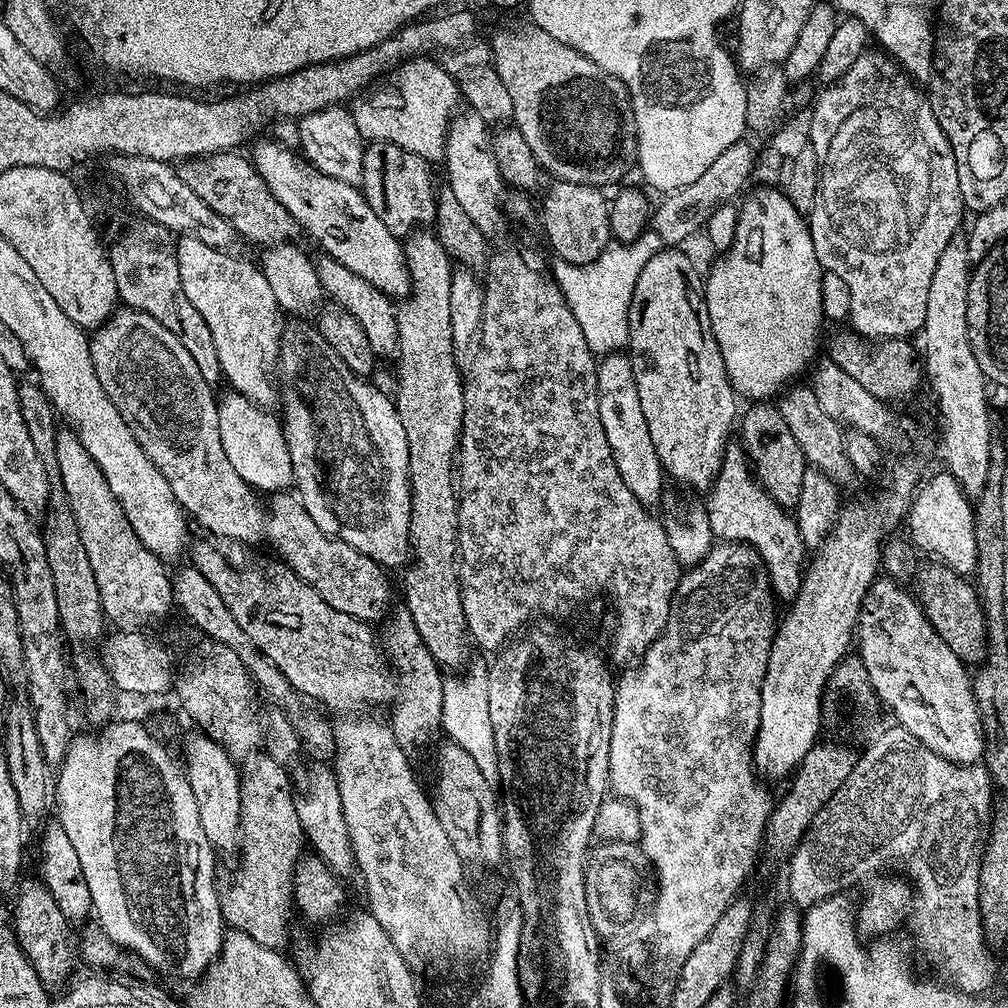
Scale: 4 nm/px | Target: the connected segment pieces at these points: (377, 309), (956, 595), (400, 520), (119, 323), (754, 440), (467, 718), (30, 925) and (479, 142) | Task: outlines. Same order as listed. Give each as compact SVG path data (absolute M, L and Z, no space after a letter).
M317 255L314 263L325 297L357 319L370 340L373 354L377 358L395 357L398 350L398 322L396 321L397 305L394 303L393 297L387 296L382 290L376 289L373 284L366 282L366 278L354 274L354 270L350 270L342 262L335 260L333 256Z
M942 563L928 564L926 570L921 569L917 575L919 578L916 598L919 605L931 622L931 626L936 629L938 636L944 640L950 650L960 657L964 664L974 666L983 660L987 652L985 614L981 609L975 585Z
M296 322L293 328L285 327L280 338L280 363L278 365L278 404L284 407L282 415L282 427L286 446L290 450L290 462L292 463L293 485L297 490L300 500L306 506L307 513L317 523L323 533L335 540L346 542L354 546L364 556L369 556L375 564L385 570L391 568L403 569L410 560L410 545L408 535L410 534L410 522L412 521L412 487L408 481L408 447L406 446L406 430L402 430L402 418L398 418L393 397L379 392L374 385L365 377L356 376L334 352L334 348L326 342L326 338L316 326L304 324L308 322Z
M124 306L91 333L88 345L94 374L98 374L102 390L106 390L110 402L118 406L118 414L122 414L126 426L130 426L146 458L150 458L150 462L158 466L162 478L170 482L170 490L174 490L174 498L185 513L193 521L196 519L206 531L224 540L252 544L261 539L264 536L265 505L262 500L260 504L261 497L246 481L238 478L234 466L230 466L230 458L226 458L226 450L222 450L222 438L218 434L217 393L212 393L215 392L213 385L202 378L198 362L190 358L190 350L182 346L178 334L170 334L158 318L150 318L150 314Z
M752 402L747 405L749 408L743 409L738 420L739 443L744 449L749 464L752 465L753 473L757 480L768 493L774 497L776 503L789 510L795 509L798 502L798 494L802 494L802 478L808 472L810 465L802 454L802 446L798 446L797 439L790 432L790 426L786 426L786 418L782 418L779 407L772 402Z
M473 663L467 669L467 676L445 679L442 700L441 729L451 743L461 746L474 762L478 770L490 781L498 778L497 747L494 746L494 730L490 721L490 706L487 705L488 669L482 663Z
M39 878L21 879L14 893L14 899L16 906L10 910L10 920L14 925L20 949L24 951L34 970L38 970L38 978L44 988L63 989L73 979L72 967L75 966L76 960L78 964L78 948L74 943L74 936L72 940L73 929L68 919L64 917L62 910L58 910L54 894L50 894L50 890Z
M460 110L453 116L448 127L448 138L444 147L442 167L448 171L446 186L453 190L455 197L458 198L459 205L466 210L467 216L478 226L478 230L481 231L482 235L487 238L498 235L504 228L504 222L506 223L506 213L502 203L506 196L506 185L500 176L498 162L494 162L494 150L492 149L489 125L484 124L482 118L478 118L478 114L474 114L470 110Z

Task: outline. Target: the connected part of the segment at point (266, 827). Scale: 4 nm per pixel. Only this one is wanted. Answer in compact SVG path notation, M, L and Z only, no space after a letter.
M264 750L249 755L243 761L240 774L240 869L220 892L225 925L250 934L262 946L283 949L288 940L288 923L294 914L292 885L296 864L305 848L289 769L279 765Z

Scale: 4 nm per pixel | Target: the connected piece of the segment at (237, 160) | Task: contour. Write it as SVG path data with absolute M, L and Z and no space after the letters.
M236 150L225 152L214 152L205 156L189 158L179 165L178 171L182 182L210 206L230 226L234 226L237 237L249 240L252 244L259 246L271 246L283 244L297 239L298 225L296 219L274 198L270 186L258 174L258 170L252 165L247 155L239 156L241 153Z

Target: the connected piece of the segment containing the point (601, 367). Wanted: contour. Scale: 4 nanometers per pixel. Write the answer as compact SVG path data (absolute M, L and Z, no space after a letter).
M612 351L596 366L596 389L598 390L598 418L602 418L602 430L612 451L622 482L647 508L654 508L664 496L666 473L660 466L654 442L650 442L650 429L642 415L642 401L638 398L638 382L634 382L632 361L623 351Z

